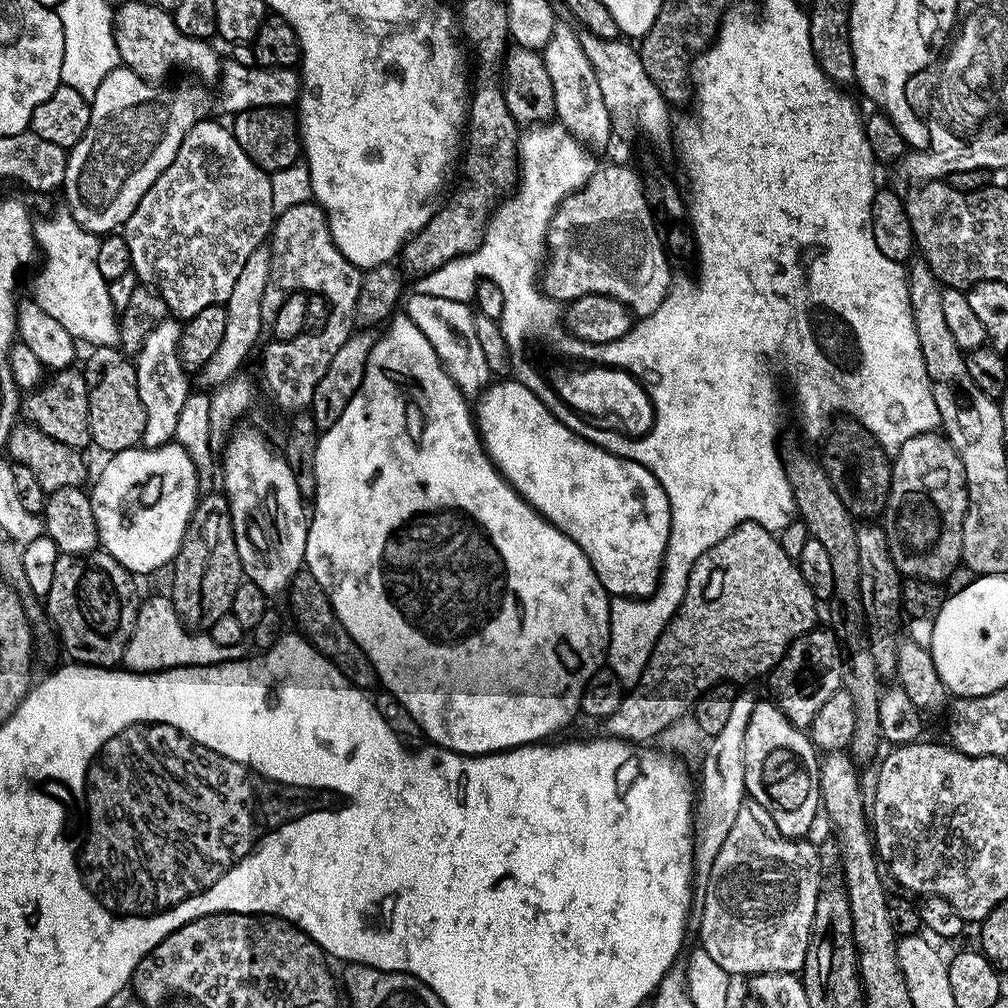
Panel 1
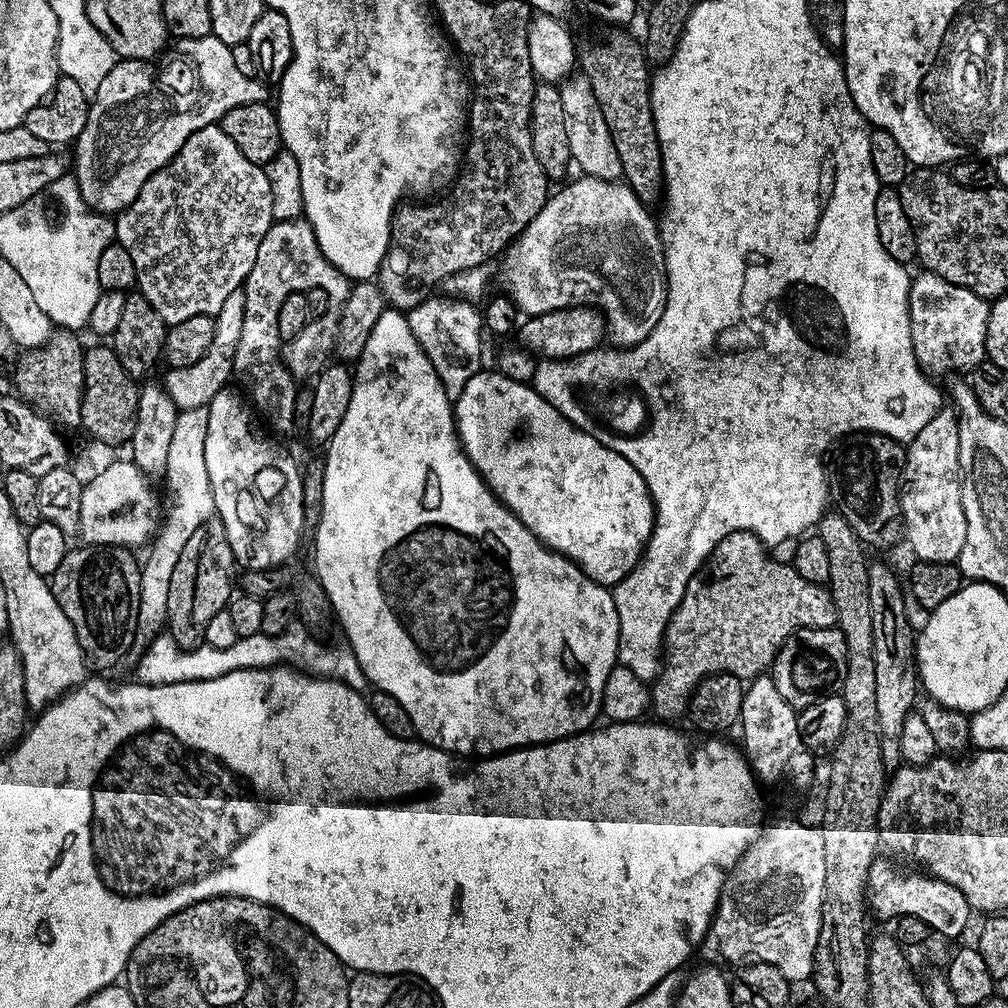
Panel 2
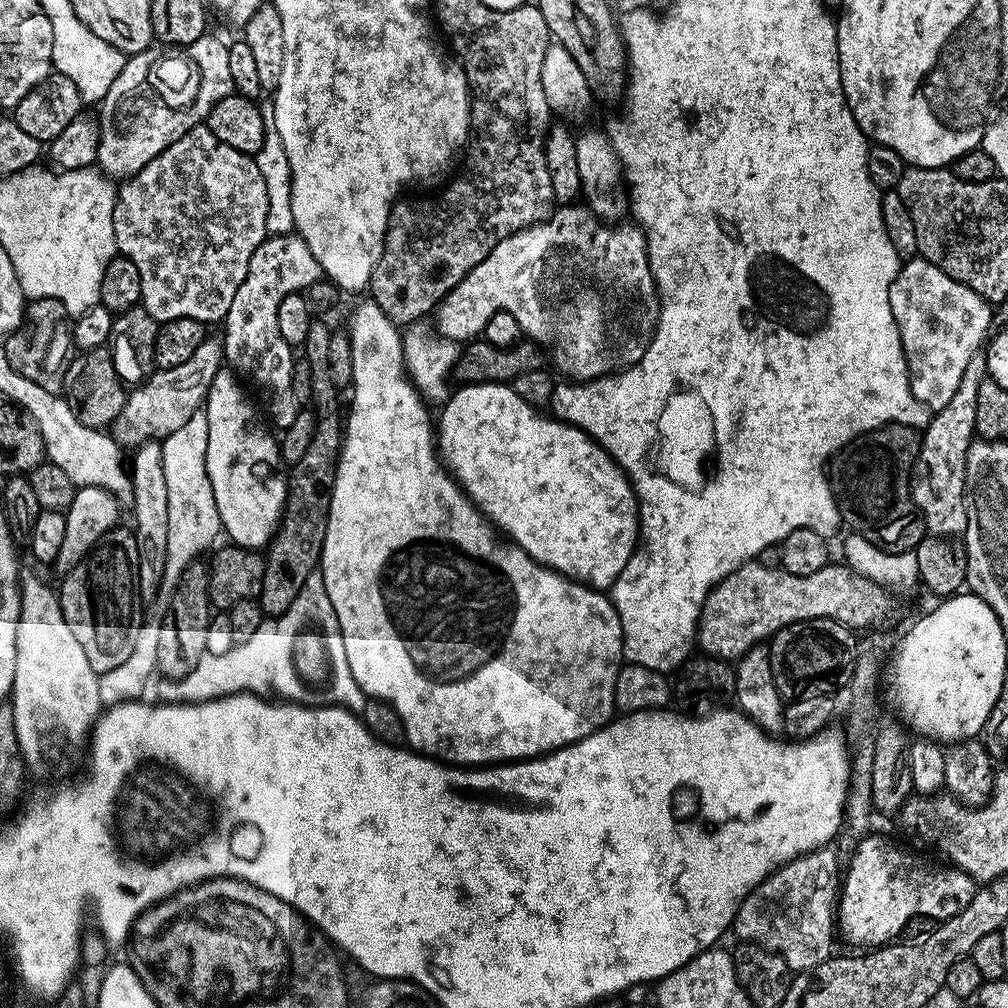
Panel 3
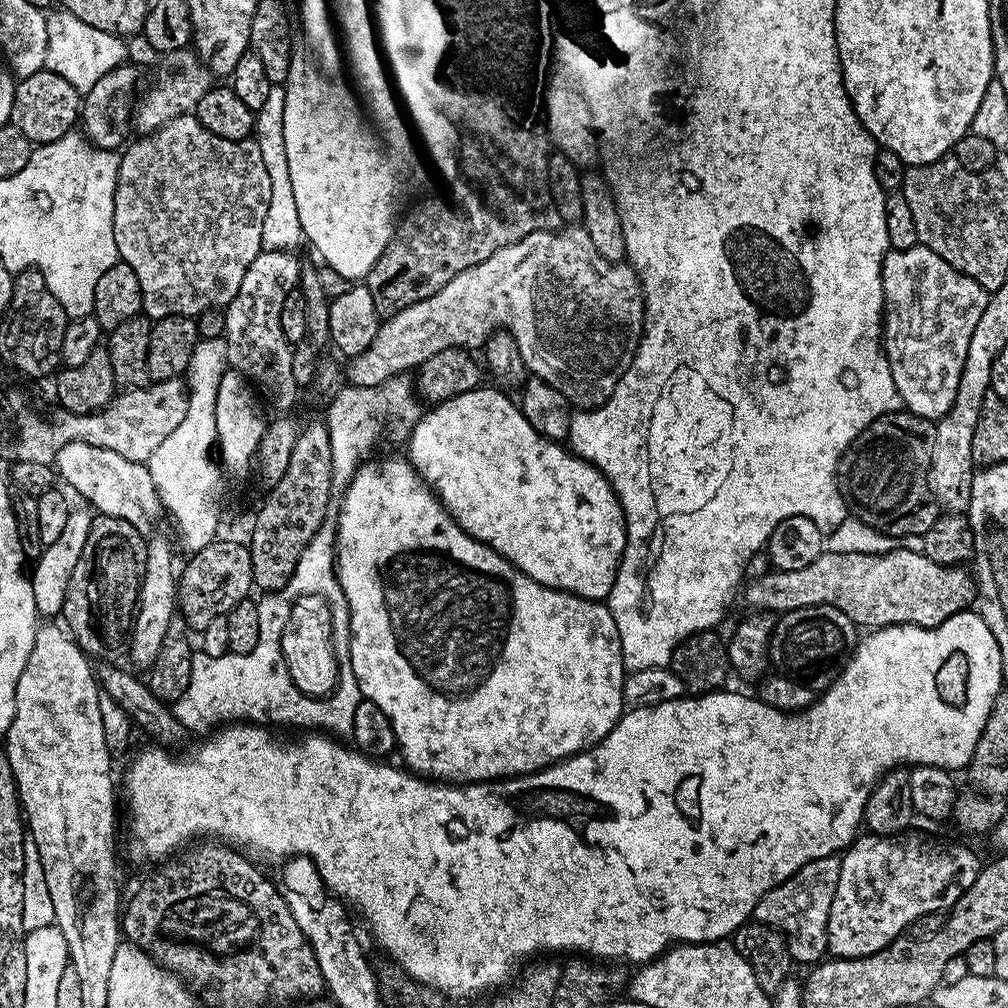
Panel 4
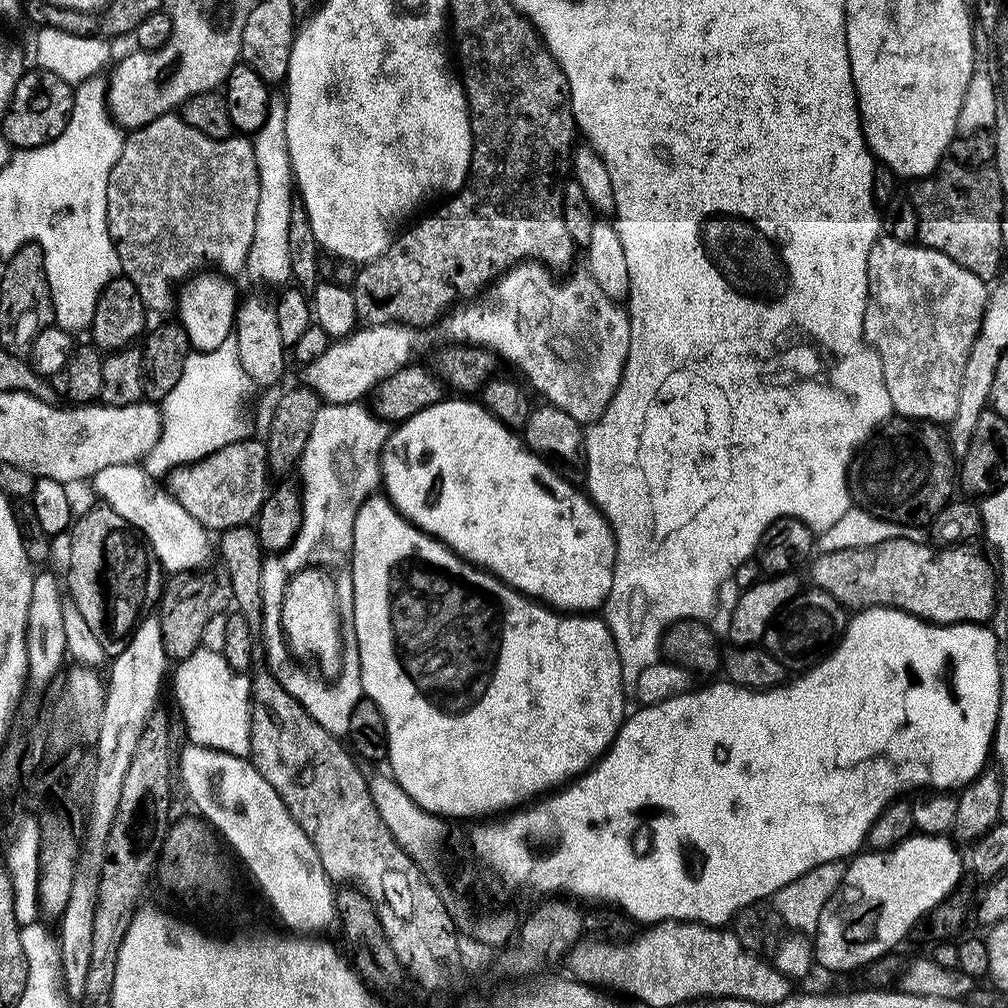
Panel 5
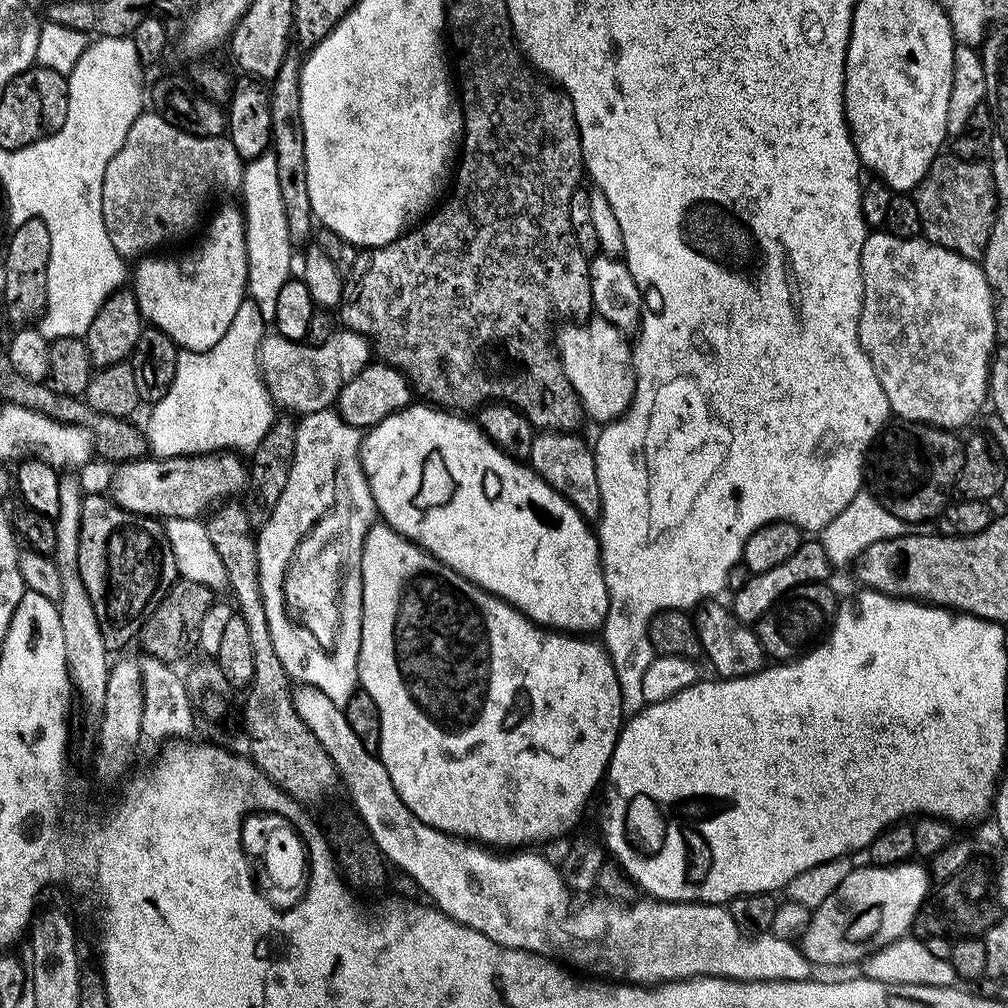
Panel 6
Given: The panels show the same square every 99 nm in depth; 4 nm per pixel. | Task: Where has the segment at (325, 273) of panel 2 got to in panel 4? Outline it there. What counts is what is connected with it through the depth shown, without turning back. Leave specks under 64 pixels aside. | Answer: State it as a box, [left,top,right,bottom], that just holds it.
[222,251,301,410]

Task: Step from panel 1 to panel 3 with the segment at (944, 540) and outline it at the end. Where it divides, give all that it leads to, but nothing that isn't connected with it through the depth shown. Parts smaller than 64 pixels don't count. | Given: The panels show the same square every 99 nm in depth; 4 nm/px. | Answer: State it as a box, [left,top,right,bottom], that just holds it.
[910,354,988,538]

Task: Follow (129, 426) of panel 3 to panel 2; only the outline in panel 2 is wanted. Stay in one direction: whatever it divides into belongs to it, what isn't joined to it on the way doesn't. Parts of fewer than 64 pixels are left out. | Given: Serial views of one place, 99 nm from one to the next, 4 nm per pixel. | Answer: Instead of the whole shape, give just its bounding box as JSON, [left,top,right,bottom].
[162,291,245,409]

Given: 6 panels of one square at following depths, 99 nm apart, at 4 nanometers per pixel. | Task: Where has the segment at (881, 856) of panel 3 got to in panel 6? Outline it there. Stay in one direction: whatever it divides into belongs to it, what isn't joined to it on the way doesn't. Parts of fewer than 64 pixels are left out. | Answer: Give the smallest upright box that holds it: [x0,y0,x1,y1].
[798,862,930,968]

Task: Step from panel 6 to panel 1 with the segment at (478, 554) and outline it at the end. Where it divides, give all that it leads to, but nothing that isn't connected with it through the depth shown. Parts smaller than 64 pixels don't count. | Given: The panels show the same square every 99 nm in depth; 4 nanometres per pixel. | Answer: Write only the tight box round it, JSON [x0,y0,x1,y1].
[474,378,672,598]

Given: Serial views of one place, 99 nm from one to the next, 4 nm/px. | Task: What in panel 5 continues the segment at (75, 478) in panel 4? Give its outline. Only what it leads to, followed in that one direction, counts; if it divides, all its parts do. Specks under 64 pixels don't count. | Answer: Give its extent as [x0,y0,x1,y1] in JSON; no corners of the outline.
[90,463,209,573]

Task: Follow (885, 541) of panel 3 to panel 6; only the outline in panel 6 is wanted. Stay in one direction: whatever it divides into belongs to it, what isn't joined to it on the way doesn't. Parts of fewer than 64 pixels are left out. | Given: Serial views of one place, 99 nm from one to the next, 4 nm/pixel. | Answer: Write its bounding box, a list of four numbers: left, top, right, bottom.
[867,422,964,523]

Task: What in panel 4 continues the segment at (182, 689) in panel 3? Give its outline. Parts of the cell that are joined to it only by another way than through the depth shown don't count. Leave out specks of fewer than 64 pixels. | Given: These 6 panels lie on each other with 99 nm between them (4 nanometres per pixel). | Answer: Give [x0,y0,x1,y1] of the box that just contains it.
[171,522,361,738]

